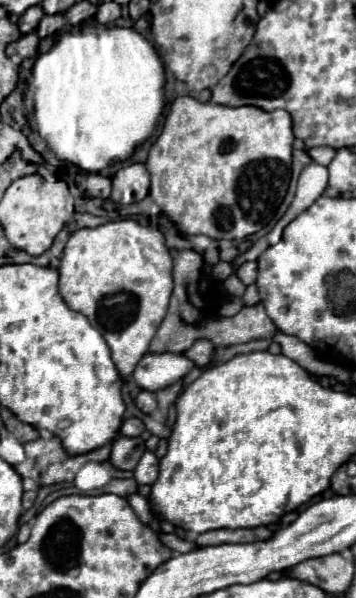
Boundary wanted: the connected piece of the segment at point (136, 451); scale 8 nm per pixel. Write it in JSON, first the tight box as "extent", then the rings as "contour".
{"extent":[110,437,146,471],"contour":[[[116,437],[112,443],[112,453],[110,453],[110,463],[116,469],[122,471],[132,471],[136,467],[136,463],[140,461],[142,453],[146,451],[146,445],[140,437]]]}

